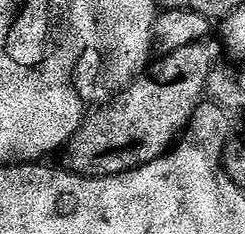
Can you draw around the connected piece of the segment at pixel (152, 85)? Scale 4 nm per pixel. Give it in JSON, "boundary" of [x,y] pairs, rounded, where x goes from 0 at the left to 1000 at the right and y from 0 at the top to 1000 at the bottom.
{"boundary":[[[841,167],[669,231],[616,303],[563,329],[457,432],[384,462],[273,624],[278,718],[339,756],[461,756],[694,650],[743,598],[792,474],[824,449],[853,308],[910,244],[906,197],[873,175]]]}

